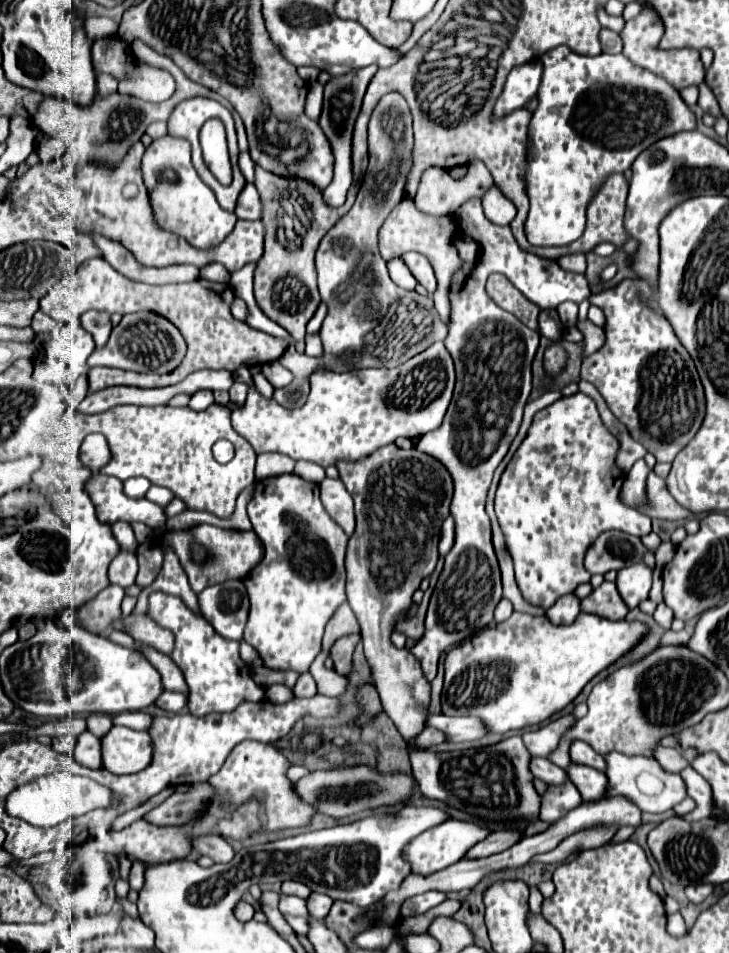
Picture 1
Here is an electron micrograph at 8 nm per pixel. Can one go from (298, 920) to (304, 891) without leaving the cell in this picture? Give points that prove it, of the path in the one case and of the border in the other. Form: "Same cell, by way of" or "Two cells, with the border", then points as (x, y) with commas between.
Two cells, with the border (280, 892), (282, 894), (298, 896), (298, 898), (306, 899)

